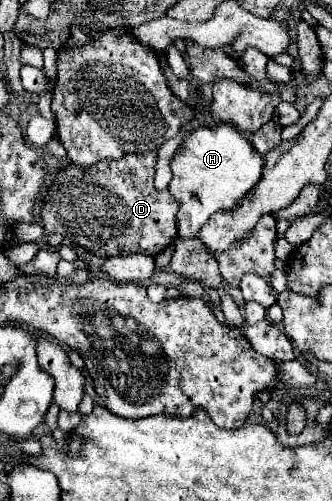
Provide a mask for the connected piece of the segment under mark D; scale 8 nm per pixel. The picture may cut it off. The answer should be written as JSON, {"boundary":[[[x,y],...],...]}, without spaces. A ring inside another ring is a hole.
{"boundary":[[[156,152],[124,154],[120,160],[102,160],[88,168],[68,164],[38,194],[44,234],[58,232],[100,258],[122,254],[156,256],[178,236],[178,202],[168,190],[158,192],[154,188],[154,168]]]}

